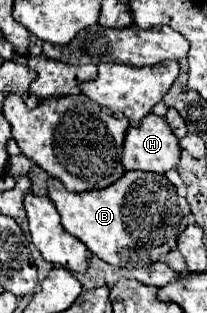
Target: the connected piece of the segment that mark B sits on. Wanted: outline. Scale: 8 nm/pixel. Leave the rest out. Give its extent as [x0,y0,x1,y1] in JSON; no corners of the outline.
[48,171,190,267]

